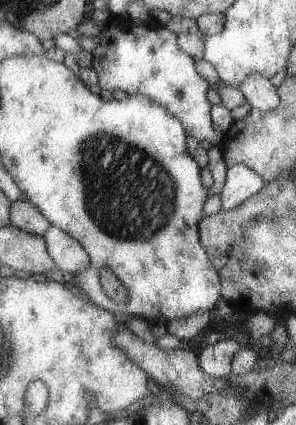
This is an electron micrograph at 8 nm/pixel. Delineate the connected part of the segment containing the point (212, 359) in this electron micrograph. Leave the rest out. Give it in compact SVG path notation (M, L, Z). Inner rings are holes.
M223 339L213 345L205 345L198 352L200 370L215 379L228 377L232 359L240 349L240 344L233 339Z

